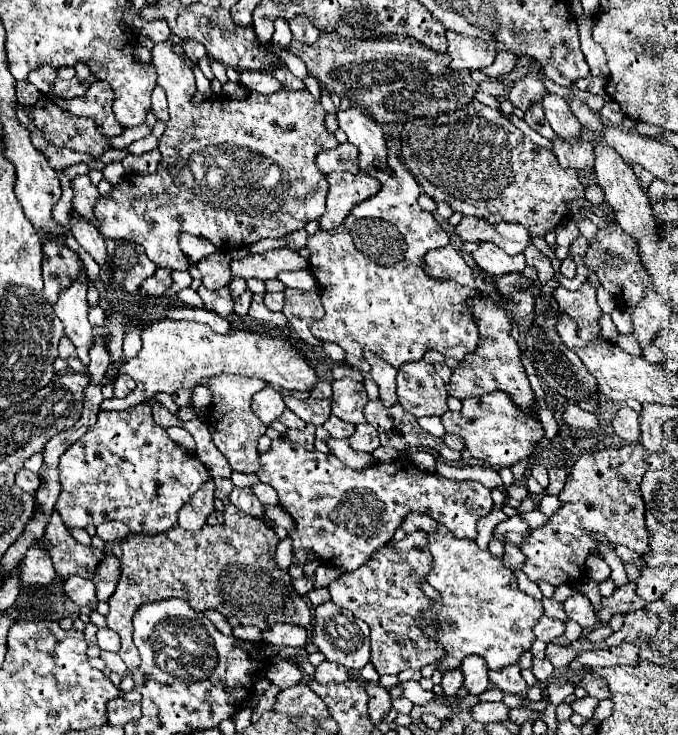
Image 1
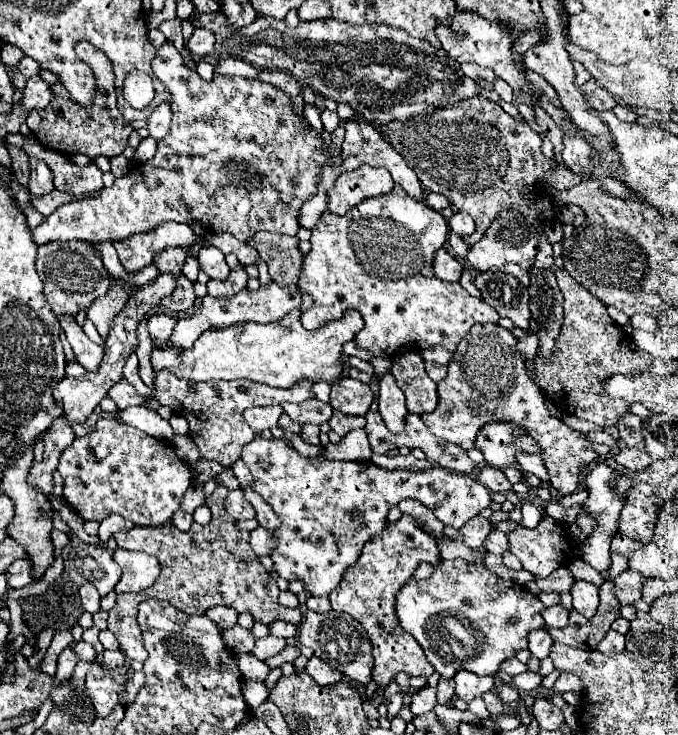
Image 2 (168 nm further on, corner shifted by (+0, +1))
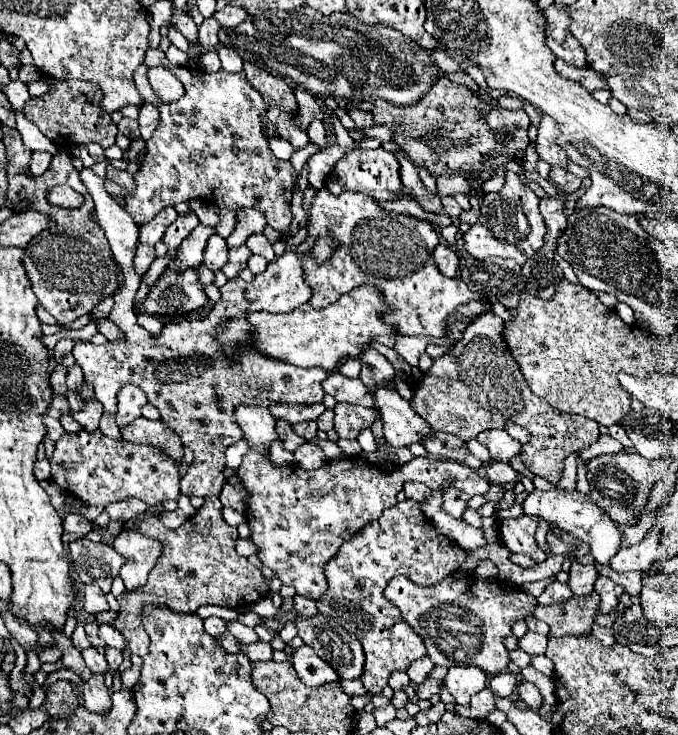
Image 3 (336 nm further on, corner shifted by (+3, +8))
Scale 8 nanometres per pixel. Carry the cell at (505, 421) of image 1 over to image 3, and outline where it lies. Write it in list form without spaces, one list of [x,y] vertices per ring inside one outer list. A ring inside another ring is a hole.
[[[484,430],[482,434],[478,434],[478,442],[482,442],[490,450],[492,460],[500,462],[510,462],[510,458],[520,452],[520,444],[504,430]]]

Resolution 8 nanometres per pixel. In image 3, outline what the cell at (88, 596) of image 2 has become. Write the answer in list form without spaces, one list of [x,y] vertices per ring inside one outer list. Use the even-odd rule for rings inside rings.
[[[86,584],[86,590],[84,590],[84,610],[90,612],[90,614],[98,614],[98,612],[108,610],[104,592],[96,584]]]

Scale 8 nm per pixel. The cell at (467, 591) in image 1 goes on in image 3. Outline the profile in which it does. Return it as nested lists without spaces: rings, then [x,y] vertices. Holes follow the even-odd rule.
[[[454,574],[450,578],[444,578],[444,582],[438,582],[436,586],[416,586],[416,582],[412,582],[410,578],[396,576],[386,586],[384,598],[400,610],[402,618],[424,640],[424,646],[426,646],[428,656],[434,662],[434,666],[444,666],[444,668],[478,666],[484,672],[488,672],[490,676],[502,672],[510,662],[510,654],[504,646],[504,640],[512,634],[512,624],[534,616],[532,610],[538,606],[536,598],[532,594],[524,592],[522,588],[506,584],[502,580],[480,580],[474,574],[468,574],[468,576]]]

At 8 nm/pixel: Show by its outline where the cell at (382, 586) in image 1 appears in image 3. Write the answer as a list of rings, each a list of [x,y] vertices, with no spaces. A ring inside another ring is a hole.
[[[404,500],[384,510],[376,522],[366,524],[360,534],[354,534],[348,542],[344,542],[336,558],[326,564],[328,590],[318,598],[316,606],[320,614],[336,618],[362,642],[366,664],[360,680],[368,694],[382,694],[390,672],[408,670],[414,660],[426,656],[422,638],[400,618],[400,612],[384,600],[382,592],[388,582],[398,574],[406,574],[416,584],[430,586],[454,574],[464,562],[466,550],[442,536],[432,522],[424,518],[416,502]]]

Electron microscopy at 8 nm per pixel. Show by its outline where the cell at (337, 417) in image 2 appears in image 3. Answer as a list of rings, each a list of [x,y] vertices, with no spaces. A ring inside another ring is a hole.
[[[342,402],[336,404],[334,414],[334,430],[340,438],[356,438],[362,428],[370,428],[376,420],[376,410]]]

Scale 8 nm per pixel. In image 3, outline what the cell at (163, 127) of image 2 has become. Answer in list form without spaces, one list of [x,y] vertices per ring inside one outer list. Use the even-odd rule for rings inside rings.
[[[146,102],[146,104],[140,108],[138,124],[140,124],[140,134],[142,134],[144,140],[152,138],[156,126],[160,124],[160,116],[158,116],[158,114],[160,114],[160,110],[158,110],[156,104],[148,104],[148,102]]]

